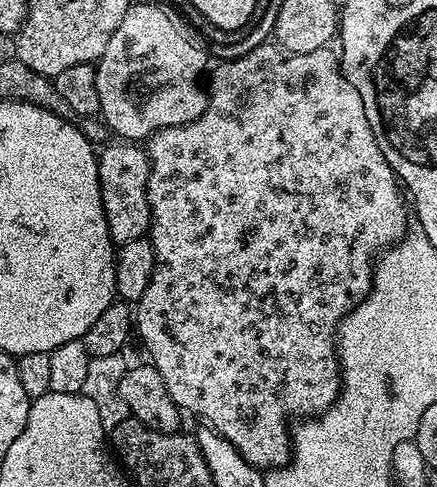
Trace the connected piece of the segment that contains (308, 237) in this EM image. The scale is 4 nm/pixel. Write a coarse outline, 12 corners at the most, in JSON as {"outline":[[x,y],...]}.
{"outline":[[332,47],[147,140],[135,332],[254,467],[407,200]]}

